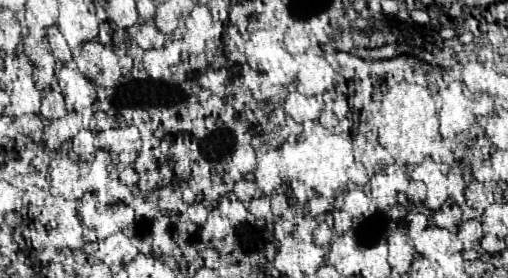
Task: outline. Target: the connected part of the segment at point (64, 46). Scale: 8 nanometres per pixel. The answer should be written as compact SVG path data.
M49 41L53 55L61 62L68 62L73 59L73 51L68 41Z

